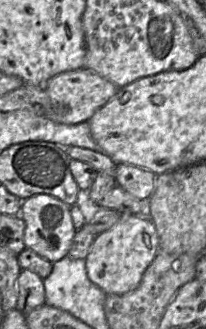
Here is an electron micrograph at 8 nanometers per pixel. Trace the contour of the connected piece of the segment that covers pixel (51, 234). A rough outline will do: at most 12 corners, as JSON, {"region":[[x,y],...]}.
{"region":[[51,195],[22,201],[24,244],[51,263],[76,232],[70,206]]}

